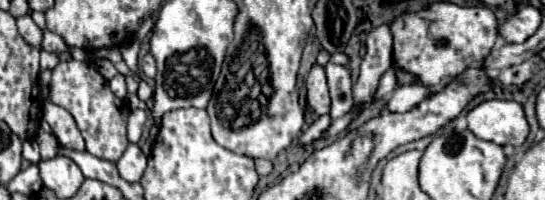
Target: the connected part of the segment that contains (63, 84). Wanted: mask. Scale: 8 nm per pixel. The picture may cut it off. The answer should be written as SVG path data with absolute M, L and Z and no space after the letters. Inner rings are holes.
M78 60L58 62L58 66L52 70L50 102L66 108L72 114L86 142L86 150L90 154L110 162L116 162L122 156L122 152L128 146L126 122L130 108L126 106L126 100L120 100L110 92L108 80L98 72L96 64L78 62Z

